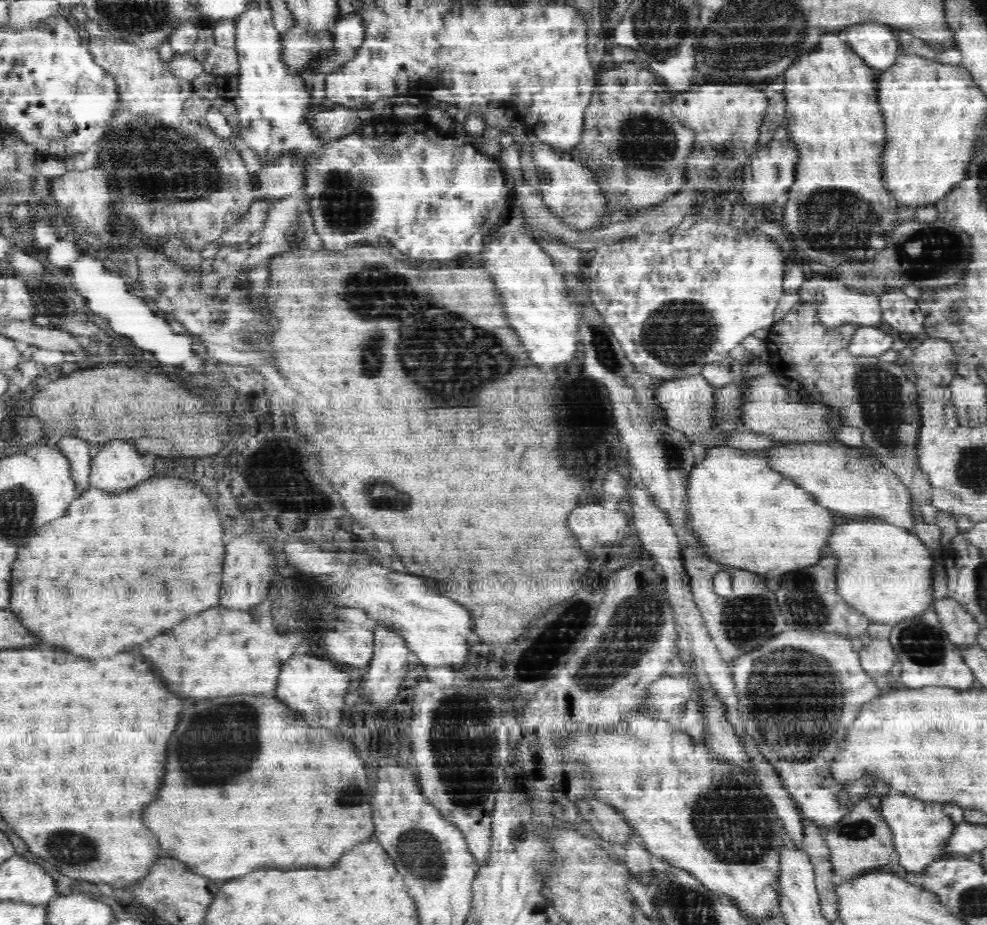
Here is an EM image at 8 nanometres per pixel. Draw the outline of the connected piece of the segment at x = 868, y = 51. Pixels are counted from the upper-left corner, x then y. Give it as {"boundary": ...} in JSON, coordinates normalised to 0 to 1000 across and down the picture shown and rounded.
{"boundary":[[[881,23],[871,28],[861,28],[853,35],[853,39],[863,54],[893,78],[906,71],[915,57],[911,35],[912,31],[900,26]]]}

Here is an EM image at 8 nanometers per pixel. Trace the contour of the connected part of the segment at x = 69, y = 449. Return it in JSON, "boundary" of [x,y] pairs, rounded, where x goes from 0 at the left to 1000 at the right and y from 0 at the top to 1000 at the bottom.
{"boundary":[[[65,469],[60,481],[70,495],[73,517],[77,520],[78,531],[81,533],[90,526],[89,510],[91,495],[94,493],[96,481],[80,471]]]}

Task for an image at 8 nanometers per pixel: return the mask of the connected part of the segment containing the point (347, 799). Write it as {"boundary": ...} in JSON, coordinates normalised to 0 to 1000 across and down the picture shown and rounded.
{"boundary":[[[235,750],[223,755],[209,755],[186,768],[182,776],[182,785],[178,794],[174,794],[174,802],[170,806],[170,837],[166,839],[166,850],[160,858],[160,865],[150,871],[150,880],[146,880],[146,889],[150,895],[160,902],[162,915],[174,921],[174,928],[180,928],[190,934],[190,938],[199,945],[231,951],[241,949],[263,936],[280,936],[280,938],[296,938],[296,936],[332,936],[347,928],[351,919],[371,910],[379,902],[377,889],[377,871],[375,871],[375,852],[371,845],[371,830],[355,800],[340,798],[332,787],[316,787],[308,779],[306,768],[300,768],[282,756],[278,750]]]}

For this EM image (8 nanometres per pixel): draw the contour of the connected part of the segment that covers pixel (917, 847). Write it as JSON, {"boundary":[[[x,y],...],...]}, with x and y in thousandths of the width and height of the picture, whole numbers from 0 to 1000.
{"boundary":[[[915,854],[902,855],[893,864],[892,877],[903,893],[907,916],[911,923],[911,934],[921,943],[939,944],[944,932],[958,925],[959,910],[968,901],[971,891],[956,879],[953,867],[935,866]]]}

